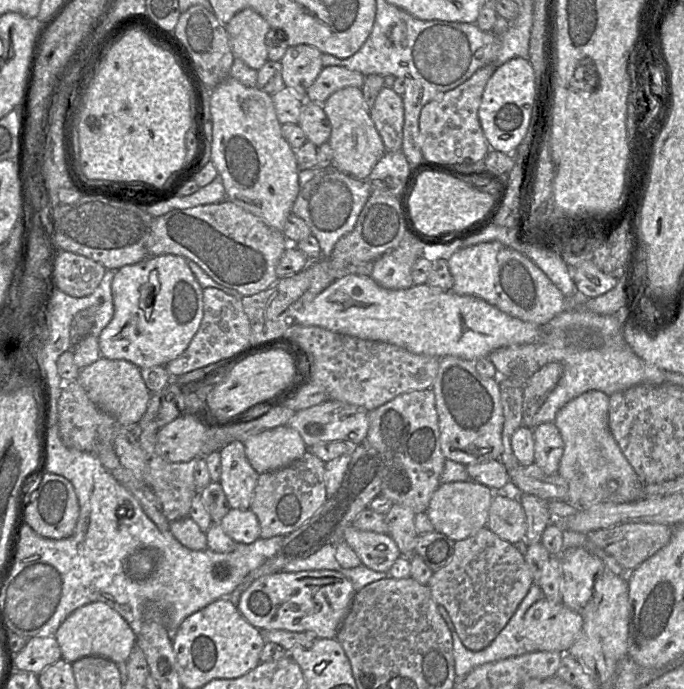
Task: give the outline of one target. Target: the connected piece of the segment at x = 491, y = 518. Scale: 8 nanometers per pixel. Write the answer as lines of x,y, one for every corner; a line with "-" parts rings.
494,495
489,507
486,527
511,544
525,539
527,522
519,499

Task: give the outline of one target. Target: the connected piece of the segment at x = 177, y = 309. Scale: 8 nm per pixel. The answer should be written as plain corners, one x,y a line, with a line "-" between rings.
173,254
147,257
117,270
111,293
114,314
98,337
100,355
109,360
126,360
139,369
165,366
188,347
203,318
203,288
187,265
187,260

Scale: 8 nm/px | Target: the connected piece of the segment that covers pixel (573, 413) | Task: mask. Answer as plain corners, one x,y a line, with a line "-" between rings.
590,390
565,404
554,421
564,442
558,474
568,483
566,502
577,509
589,508
597,503
629,503
644,498
644,484
610,431
608,410
609,396

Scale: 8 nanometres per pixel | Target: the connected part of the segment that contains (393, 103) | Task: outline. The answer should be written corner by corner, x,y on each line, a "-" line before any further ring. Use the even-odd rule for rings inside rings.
383,87
370,110
370,117
382,138
386,151
402,150
404,106
402,96

